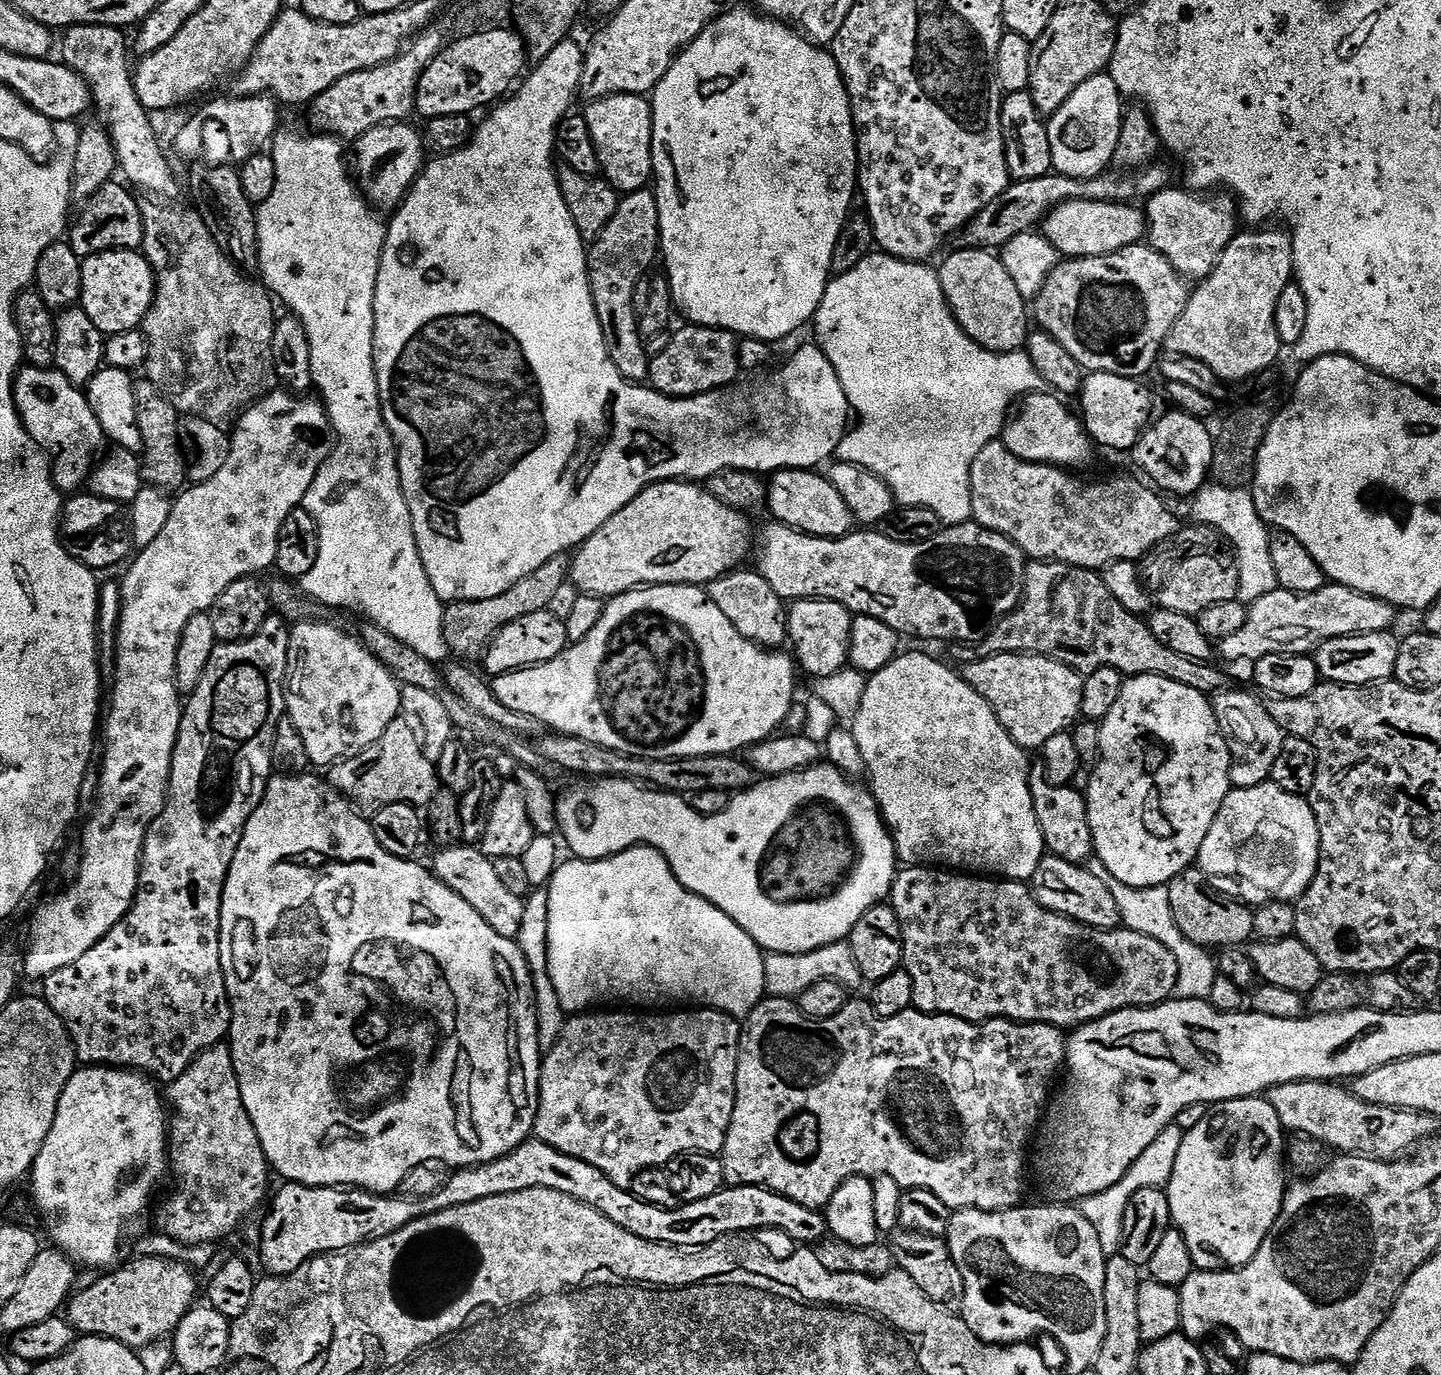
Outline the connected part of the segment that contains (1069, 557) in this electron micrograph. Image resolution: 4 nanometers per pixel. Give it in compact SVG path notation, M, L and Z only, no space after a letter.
M1003 439L991 440L978 453L978 458L974 458L974 466L970 466L972 520L986 530L1010 538L1010 542L1017 544L1025 557L1033 561L1051 560L1057 564L1093 570L1103 570L1113 560L1140 562L1151 548L1158 547L1172 535L1175 537L1182 528L1175 514L1164 505L1165 497L1155 487L1140 480L1132 476L1112 476L1109 480L1079 480L1076 474L1054 464L1031 464L1020 460L1010 454Z

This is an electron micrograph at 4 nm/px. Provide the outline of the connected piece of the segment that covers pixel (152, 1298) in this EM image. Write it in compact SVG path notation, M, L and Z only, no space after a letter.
M144 1254L141 1260L101 1275L94 1286L76 1292L67 1301L66 1319L80 1336L101 1336L139 1350L164 1342L197 1303L196 1276L187 1264L162 1256Z

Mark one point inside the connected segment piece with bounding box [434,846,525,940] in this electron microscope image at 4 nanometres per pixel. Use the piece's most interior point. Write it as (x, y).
(465, 869)

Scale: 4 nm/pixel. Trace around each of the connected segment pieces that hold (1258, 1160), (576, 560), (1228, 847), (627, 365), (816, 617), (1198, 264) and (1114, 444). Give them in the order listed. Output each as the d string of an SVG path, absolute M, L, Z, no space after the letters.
M1247 1096L1215 1105L1198 1126L1184 1134L1174 1162L1174 1174L1166 1185L1172 1222L1190 1250L1193 1269L1223 1272L1246 1266L1258 1254L1266 1234L1274 1226L1284 1205L1286 1172L1286 1133L1266 1098Z
M664 480L660 484L652 484L648 488L643 488L631 502L622 506L614 518L610 518L605 524L597 530L586 543L581 544L575 549L574 555L570 560L570 580L580 589L585 596L599 596L601 598L611 598L621 596L624 592L629 592L635 588L643 588L654 584L694 584L697 586L707 586L713 584L718 578L722 578L727 572L735 572L741 567L744 559L751 557L754 552L754 528L745 513L734 510L718 498L714 498L708 493L707 487L701 486L696 482L685 482L682 480Z
M1270 782L1229 792L1198 857L1199 871L1205 876L1237 880L1268 902L1299 900L1319 865L1320 835L1311 804L1305 797L1286 794Z
M652 190L629 192L621 199L610 226L591 245L588 252L588 281L594 298L594 310L604 331L610 358L619 372L633 382L645 379L649 357L644 352L640 322L636 310L636 291L640 289L648 267L657 263L660 250L660 219L656 193Z
M798 600L788 608L788 640L791 651L801 673L809 672L812 678L838 674L848 664L850 646L850 626L853 613L846 606L829 600Z
M1173 186L1166 190L1147 197L1146 205L1146 240L1151 248L1158 250L1174 266L1179 276L1188 282L1199 282L1205 280L1218 266L1224 251L1230 246L1230 242L1238 234L1238 204L1228 194L1197 194L1183 187Z
M1105 372L1091 373L1085 379L1084 387L1078 397L1081 412L1079 415L1082 417L1085 433L1099 447L1101 444L1104 448L1127 453L1140 441L1140 435L1144 433L1154 416L1152 396L1140 384L1143 383L1139 379Z

